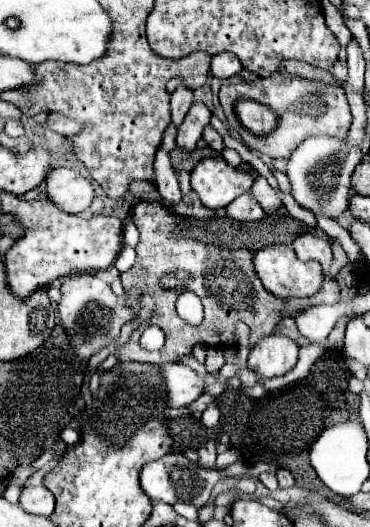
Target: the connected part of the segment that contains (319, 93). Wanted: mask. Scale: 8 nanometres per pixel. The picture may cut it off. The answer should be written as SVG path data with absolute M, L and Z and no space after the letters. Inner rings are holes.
M278 71L266 79L258 77L252 83L240 81L240 83L228 85L228 89L224 89L224 85L222 85L220 103L222 103L222 109L226 113L228 123L232 125L232 129L236 129L240 133L242 141L250 149L256 149L256 151L270 155L270 157L284 157L284 159L290 157L290 155L286 155L286 147L282 147L282 143L278 143L278 131L290 131L290 135L298 135L298 139L294 139L294 145L298 145L308 135L334 135L338 139L344 139L346 131L350 129L350 123L352 123L350 107L348 107L346 93L342 91L342 87L326 85L326 83L318 83L318 81L306 81L302 77L294 77L294 75L282 73L282 71ZM248 97L258 101L258 103L264 103L266 107L270 107L278 115L278 127L272 133L258 137L238 123L238 119L232 111L234 103L240 99L248 99Z

